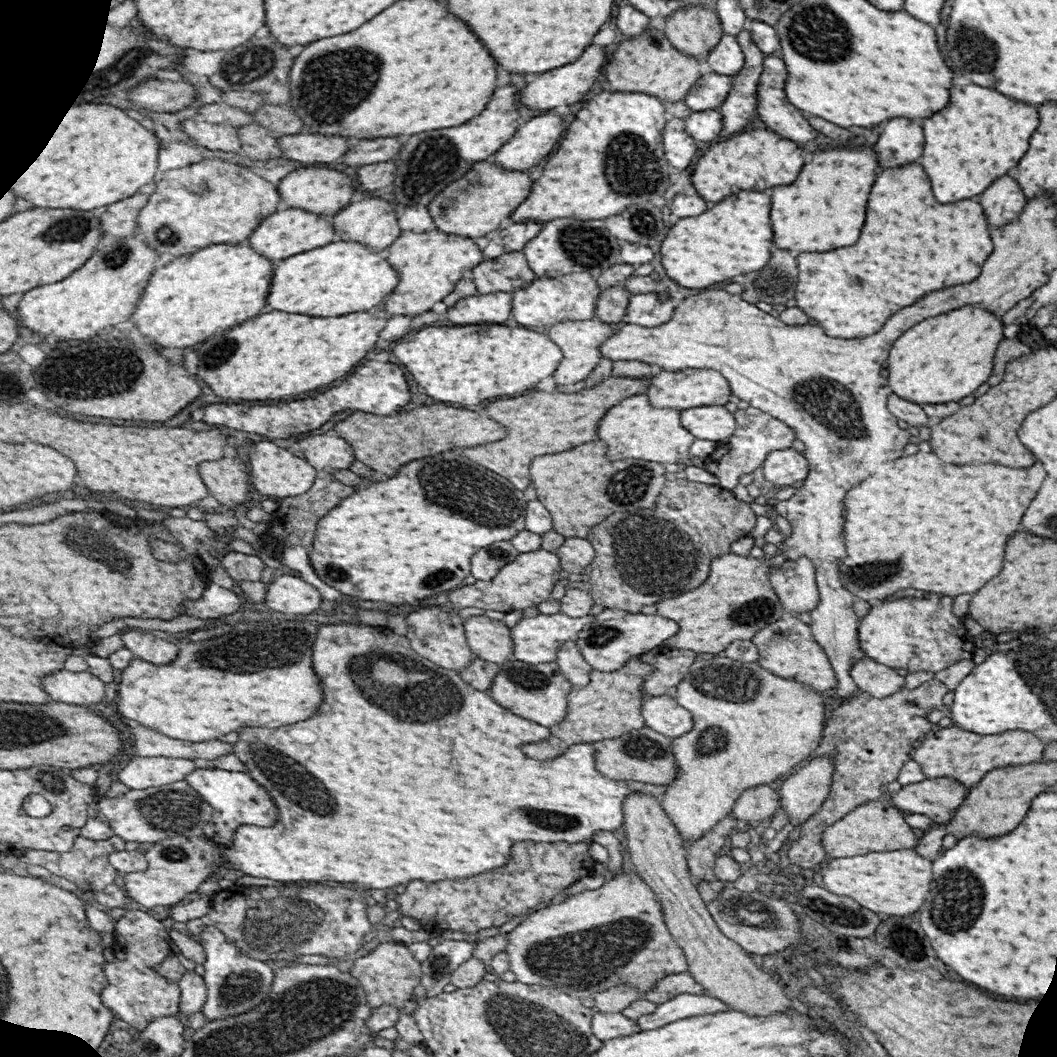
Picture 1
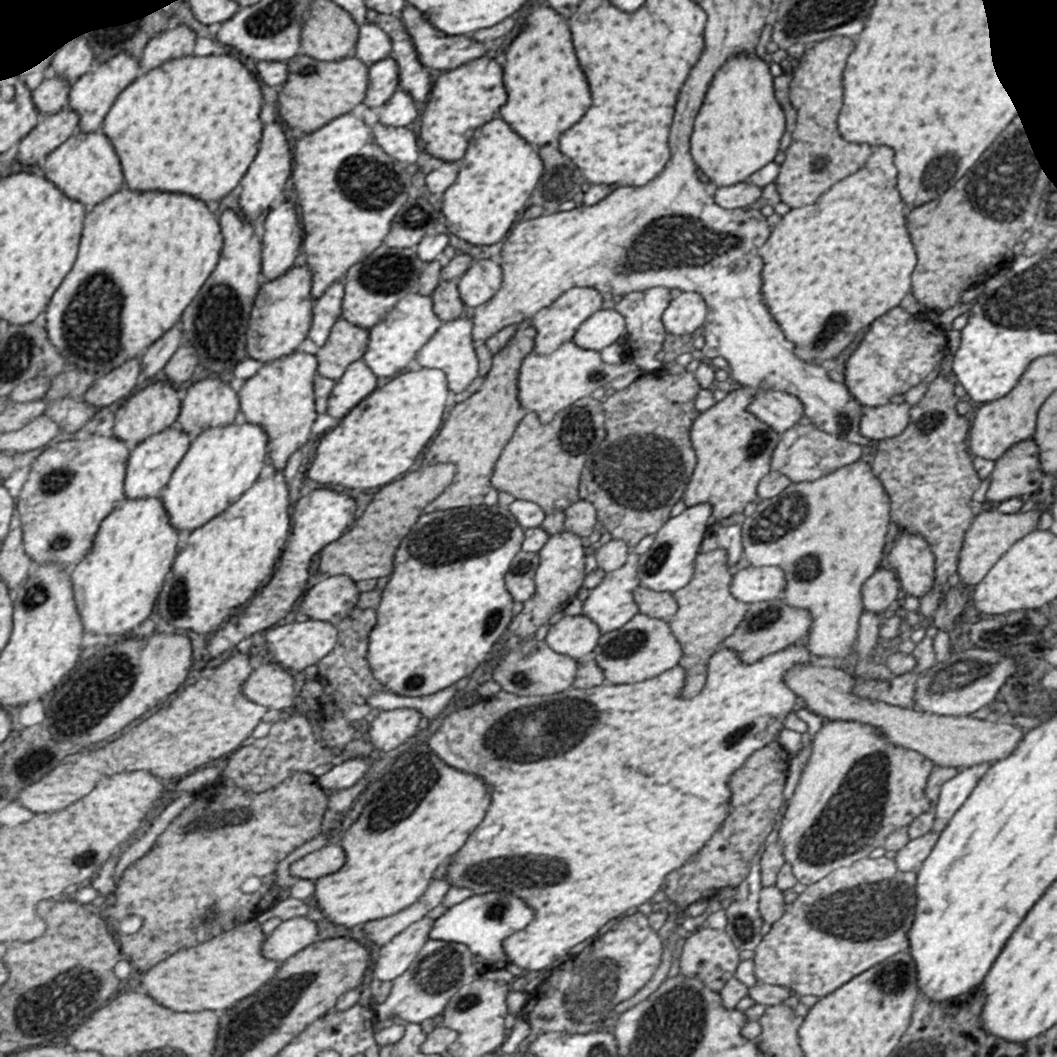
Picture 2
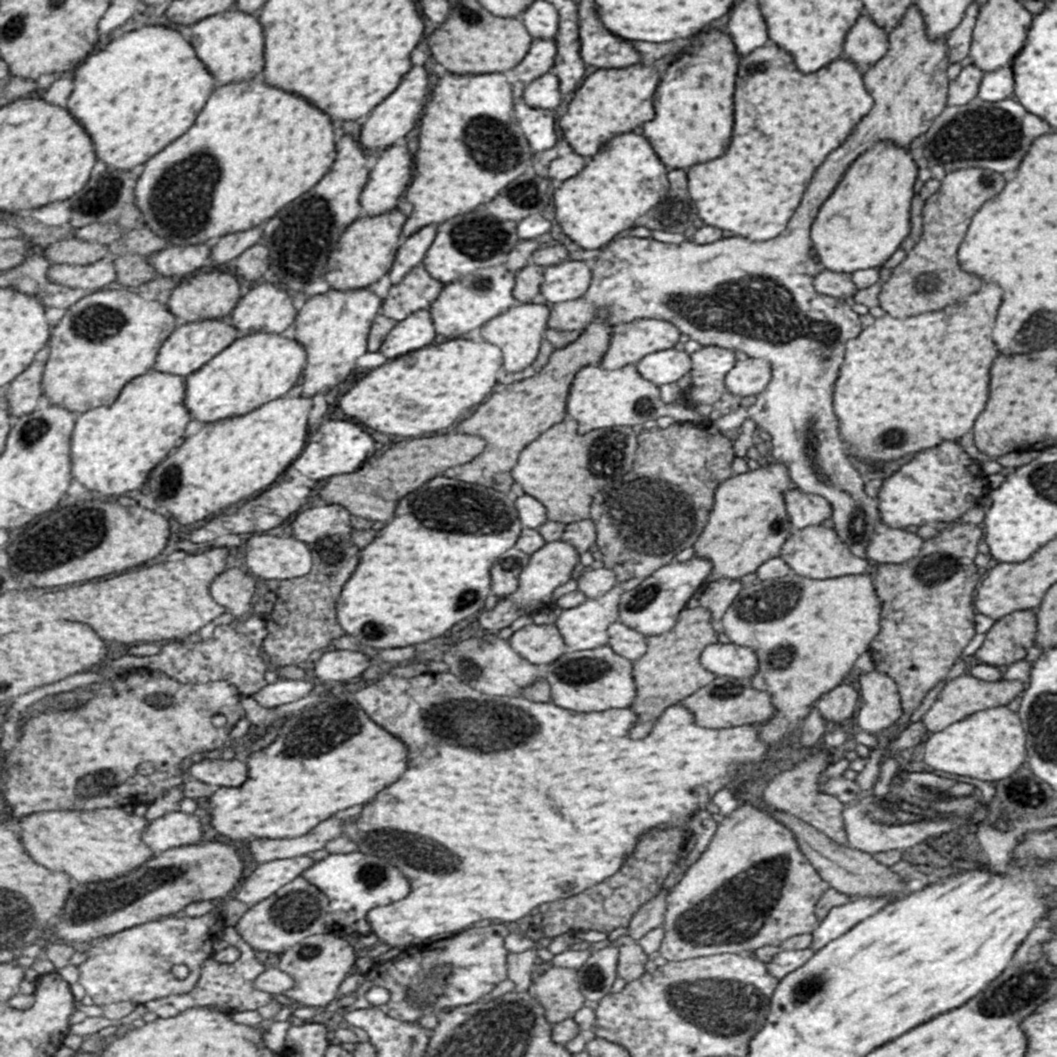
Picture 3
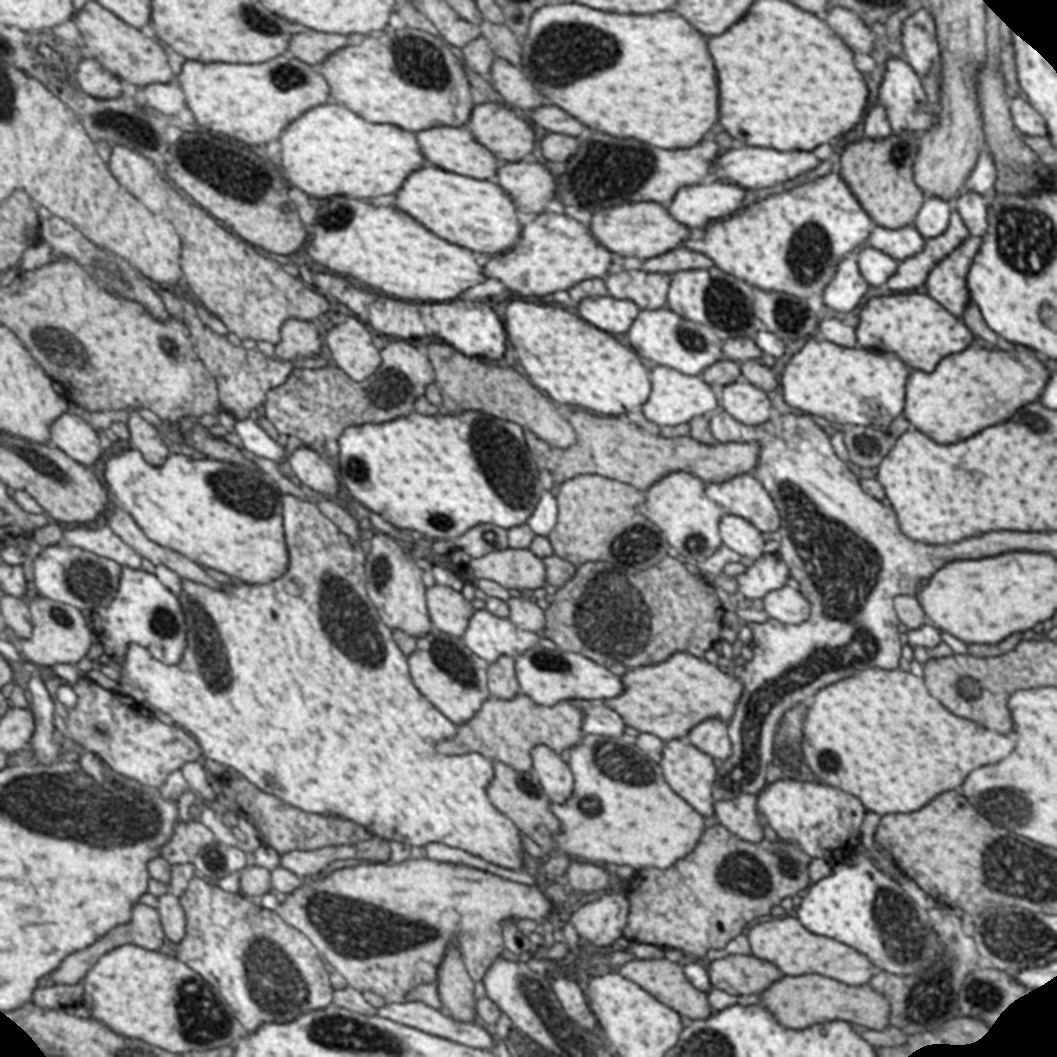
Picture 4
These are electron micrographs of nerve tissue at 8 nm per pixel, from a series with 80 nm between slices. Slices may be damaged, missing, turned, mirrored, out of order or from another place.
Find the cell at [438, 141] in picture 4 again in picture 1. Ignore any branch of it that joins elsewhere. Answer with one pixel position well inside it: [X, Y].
[293, 231]

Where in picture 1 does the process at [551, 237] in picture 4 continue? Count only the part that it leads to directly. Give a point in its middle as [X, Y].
[430, 265]

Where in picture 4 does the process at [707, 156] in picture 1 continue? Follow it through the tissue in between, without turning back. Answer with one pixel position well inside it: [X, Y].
[915, 327]

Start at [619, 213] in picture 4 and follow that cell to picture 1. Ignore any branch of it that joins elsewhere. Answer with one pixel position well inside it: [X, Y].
[476, 205]

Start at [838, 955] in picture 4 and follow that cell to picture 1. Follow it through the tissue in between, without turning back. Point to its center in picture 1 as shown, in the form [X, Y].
[955, 752]

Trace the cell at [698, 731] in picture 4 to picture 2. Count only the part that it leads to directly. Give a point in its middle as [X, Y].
[781, 411]

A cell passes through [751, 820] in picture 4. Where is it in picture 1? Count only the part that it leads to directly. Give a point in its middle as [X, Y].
[870, 677]

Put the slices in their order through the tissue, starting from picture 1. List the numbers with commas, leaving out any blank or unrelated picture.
1, 2, 3, 4

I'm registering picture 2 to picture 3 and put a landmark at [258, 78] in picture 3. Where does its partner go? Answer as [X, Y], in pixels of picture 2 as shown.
[120, 198]

